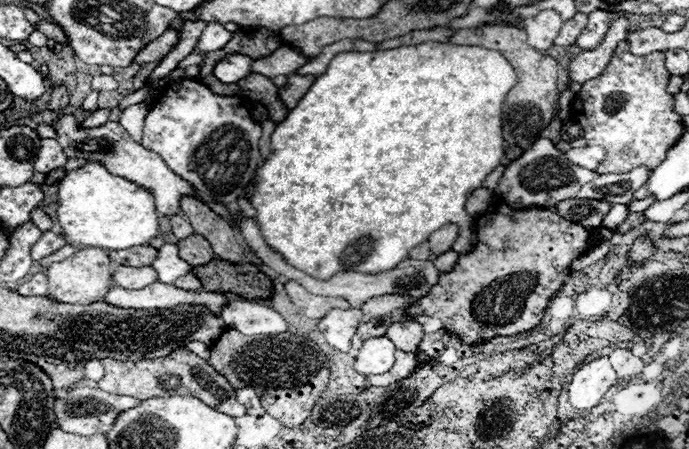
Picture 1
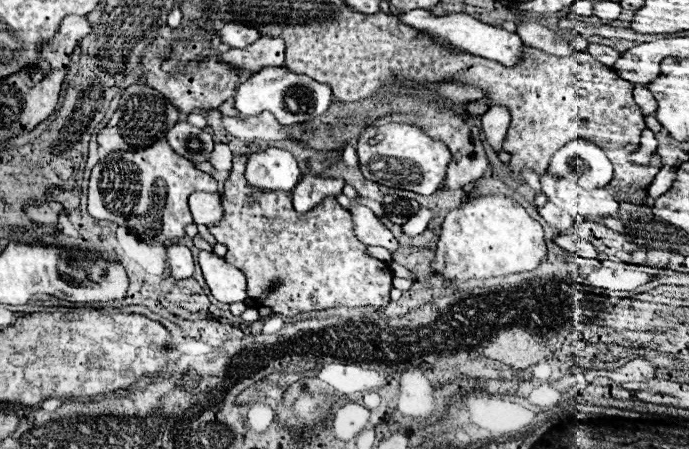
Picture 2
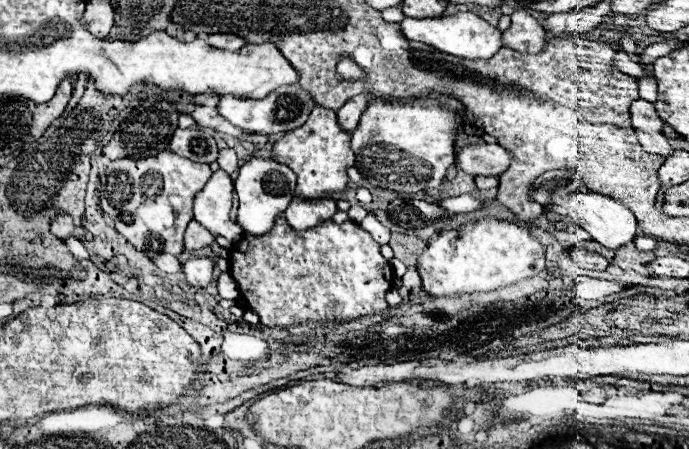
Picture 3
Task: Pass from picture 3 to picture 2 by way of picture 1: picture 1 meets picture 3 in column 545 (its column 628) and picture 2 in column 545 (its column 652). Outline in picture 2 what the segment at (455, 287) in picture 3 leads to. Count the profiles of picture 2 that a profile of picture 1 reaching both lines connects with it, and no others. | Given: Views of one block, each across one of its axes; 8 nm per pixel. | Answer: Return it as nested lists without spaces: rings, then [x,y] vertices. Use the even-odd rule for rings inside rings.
[[[488,194],[462,202],[460,208],[446,216],[432,270],[448,280],[492,278],[530,272],[538,268],[544,256],[546,244],[542,226],[530,218],[514,198],[504,194]]]

